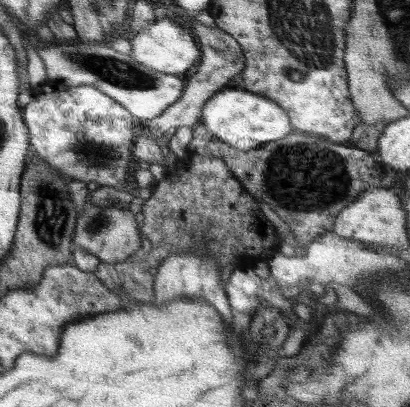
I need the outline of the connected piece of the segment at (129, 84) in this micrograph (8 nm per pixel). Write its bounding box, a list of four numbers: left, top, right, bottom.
[36,42,184,122]

